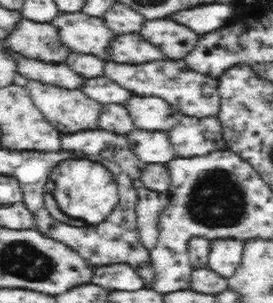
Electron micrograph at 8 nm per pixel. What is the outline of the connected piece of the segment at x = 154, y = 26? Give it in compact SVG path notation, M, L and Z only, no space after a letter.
M169 17L146 19L140 33L156 46L164 49L168 59L184 59L202 38L198 32L182 26Z

